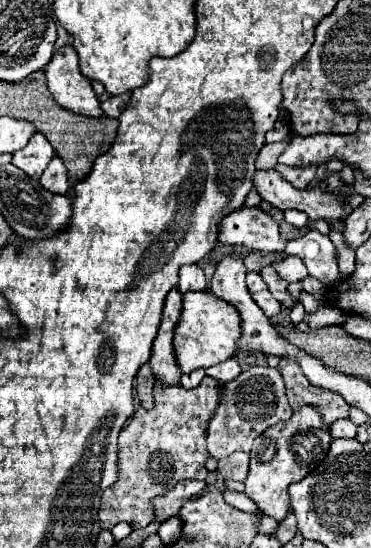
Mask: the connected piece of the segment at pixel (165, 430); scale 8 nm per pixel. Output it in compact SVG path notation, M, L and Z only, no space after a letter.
M204 378L202 384L194 390L186 390L182 386L154 386L154 408L144 410L142 406L136 414L128 420L128 426L118 436L118 480L102 494L102 508L100 508L100 526L102 530L112 530L118 522L128 522L134 530L146 528L154 514L150 508L150 500L158 494L168 492L180 480L204 480L206 468L204 462L208 460L206 452L206 428L208 422L220 402L220 384L214 378Z

